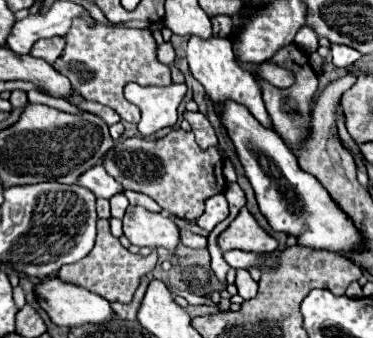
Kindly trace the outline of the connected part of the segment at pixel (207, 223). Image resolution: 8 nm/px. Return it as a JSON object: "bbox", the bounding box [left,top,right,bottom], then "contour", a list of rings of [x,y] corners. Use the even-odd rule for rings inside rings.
{"bbox":[196,194,228,232],"contour":[[[220,194],[220,196],[212,196],[210,200],[206,200],[206,210],[196,222],[200,228],[212,232],[214,226],[220,224],[226,216],[228,216],[228,202],[226,202],[224,194]]]}

